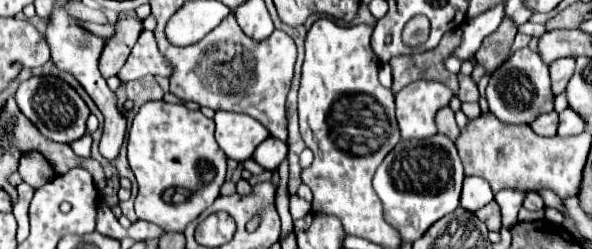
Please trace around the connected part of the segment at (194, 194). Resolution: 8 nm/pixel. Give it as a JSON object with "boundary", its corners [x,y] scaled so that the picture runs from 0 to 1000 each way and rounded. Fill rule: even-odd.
{"boundary":[[[245,410],[215,562],[218,667],[235,739],[228,859],[282,932],[309,932],[350,827],[363,811],[380,731],[383,635],[360,554],[363,490],[340,450],[323,450],[309,418]]]}

